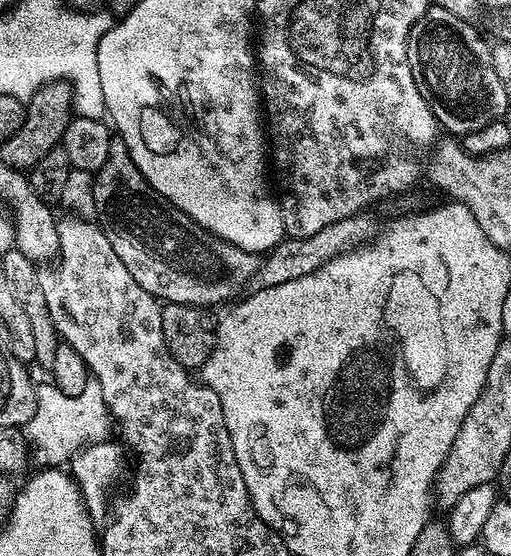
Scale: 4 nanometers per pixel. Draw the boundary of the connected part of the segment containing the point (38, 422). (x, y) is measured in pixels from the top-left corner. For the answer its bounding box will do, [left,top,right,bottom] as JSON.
[25,378,111,469]

